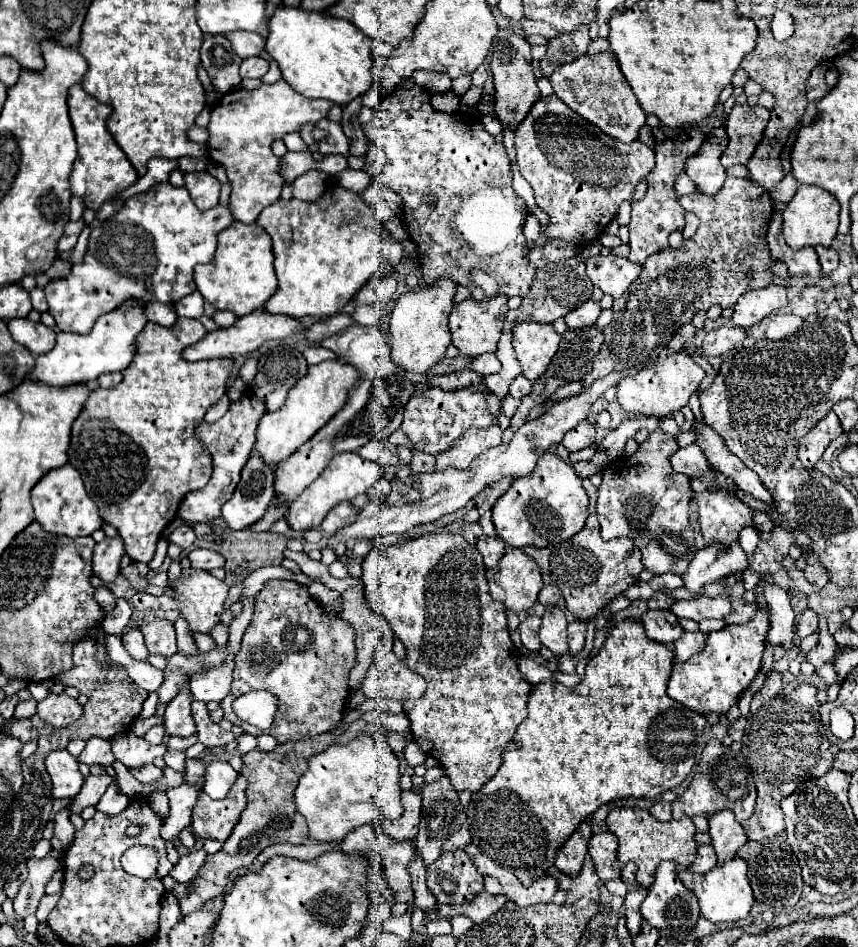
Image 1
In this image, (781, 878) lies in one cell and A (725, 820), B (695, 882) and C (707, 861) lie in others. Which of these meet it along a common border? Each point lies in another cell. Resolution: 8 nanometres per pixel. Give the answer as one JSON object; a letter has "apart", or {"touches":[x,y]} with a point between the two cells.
{"A":{"touches":[740,847]},"B":{"touches":[749,884]},"C":"apart"}

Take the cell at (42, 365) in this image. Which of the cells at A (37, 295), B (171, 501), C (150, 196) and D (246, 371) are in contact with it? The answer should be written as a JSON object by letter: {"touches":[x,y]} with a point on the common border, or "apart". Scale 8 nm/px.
{"A":"apart","B":{"touches":[135,348]},"C":{"touches":[96,320]},"D":"apart"}

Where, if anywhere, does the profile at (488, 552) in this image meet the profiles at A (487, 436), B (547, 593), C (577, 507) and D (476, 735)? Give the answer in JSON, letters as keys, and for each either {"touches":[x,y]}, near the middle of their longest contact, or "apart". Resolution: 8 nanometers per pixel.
{"A":"apart","B":"apart","C":{"touches":[503,540]},"D":{"touches":[481,556]}}

